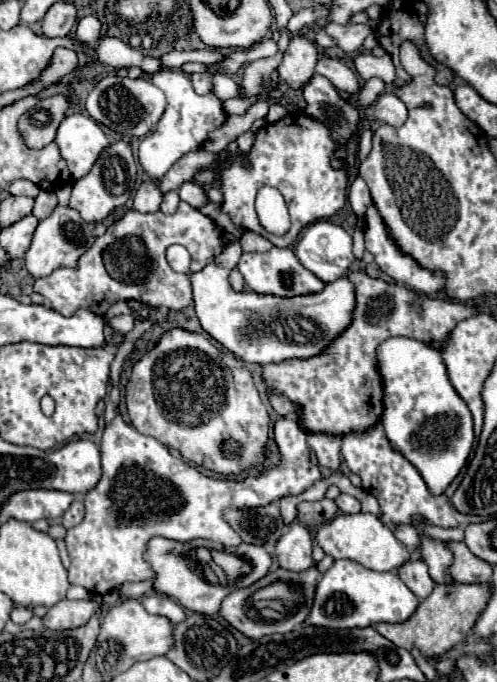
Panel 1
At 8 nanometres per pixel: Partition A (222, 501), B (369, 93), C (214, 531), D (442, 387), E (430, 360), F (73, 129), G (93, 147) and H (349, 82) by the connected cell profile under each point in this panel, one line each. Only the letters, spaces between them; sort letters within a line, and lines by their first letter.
A C
B
D E
F G
H

